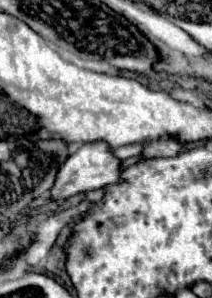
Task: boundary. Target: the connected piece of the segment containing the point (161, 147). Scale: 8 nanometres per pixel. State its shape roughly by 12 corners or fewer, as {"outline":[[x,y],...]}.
{"outline":[[170,135],[146,145],[142,157],[174,157],[184,145]]}

